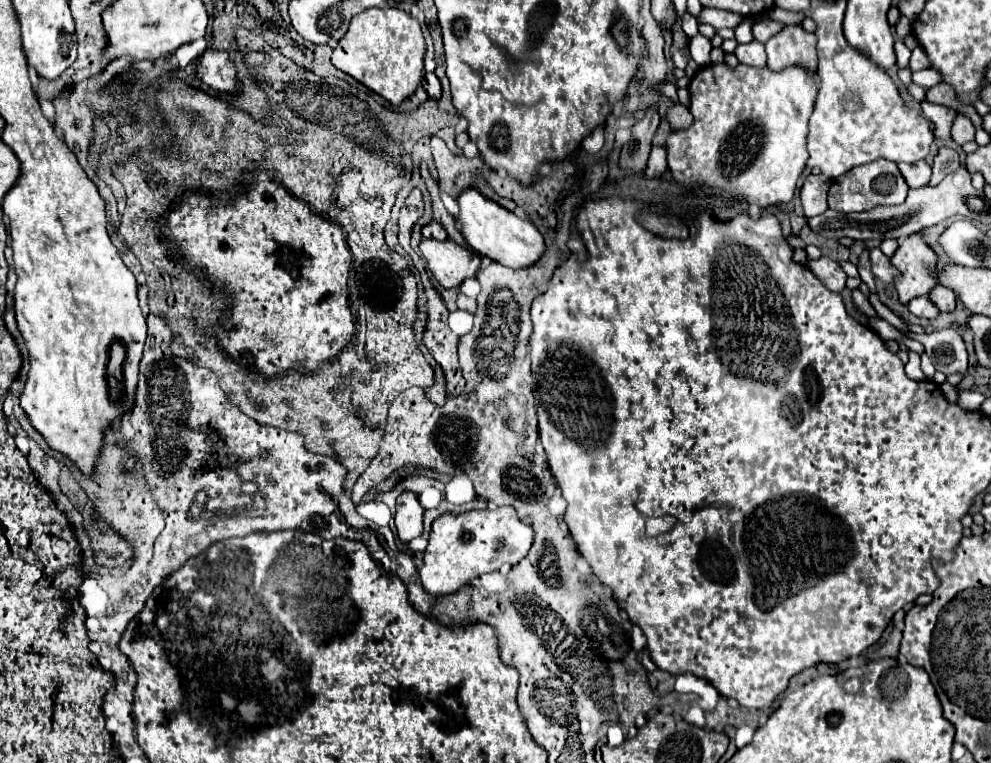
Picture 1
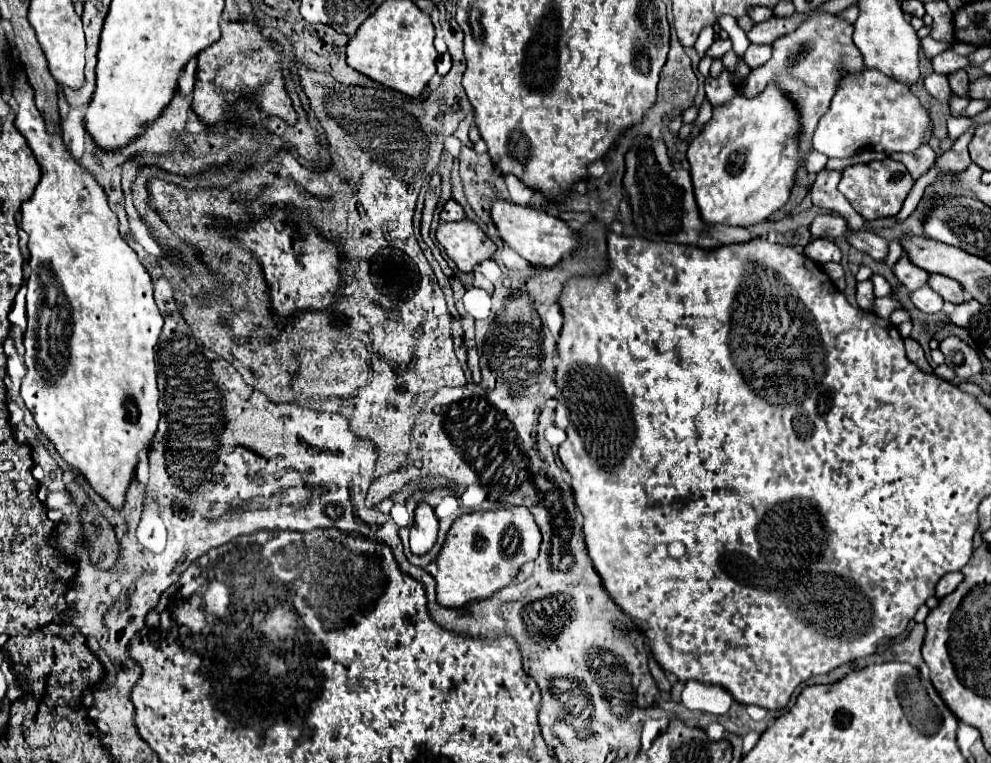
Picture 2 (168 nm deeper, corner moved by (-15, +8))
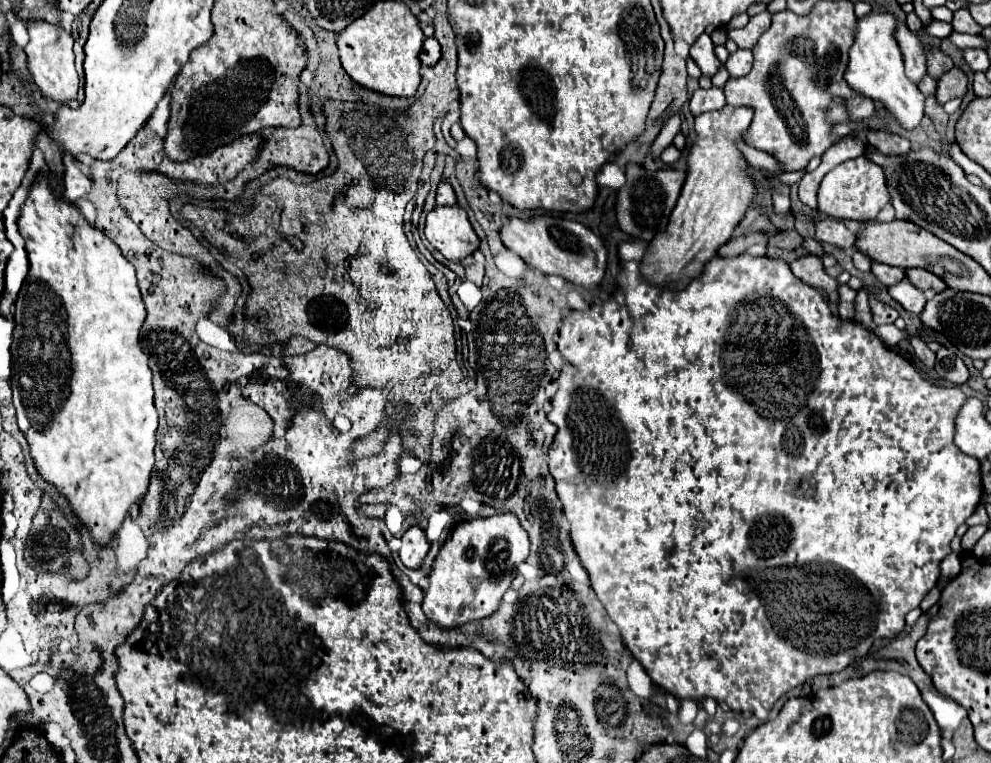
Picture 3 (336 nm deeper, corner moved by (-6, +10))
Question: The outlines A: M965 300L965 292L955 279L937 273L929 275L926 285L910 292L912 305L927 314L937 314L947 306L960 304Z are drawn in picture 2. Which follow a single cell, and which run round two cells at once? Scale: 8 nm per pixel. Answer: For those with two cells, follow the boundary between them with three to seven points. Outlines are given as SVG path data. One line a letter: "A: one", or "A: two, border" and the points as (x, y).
A: two, border (926, 284), (938, 294), (947, 305)

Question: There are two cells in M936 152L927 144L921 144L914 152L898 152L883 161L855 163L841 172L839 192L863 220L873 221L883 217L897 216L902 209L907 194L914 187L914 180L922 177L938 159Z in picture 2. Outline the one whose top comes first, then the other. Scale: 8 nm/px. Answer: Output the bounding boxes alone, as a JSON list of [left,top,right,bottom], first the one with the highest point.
[[890,144,938,180],[838,156,914,222]]

